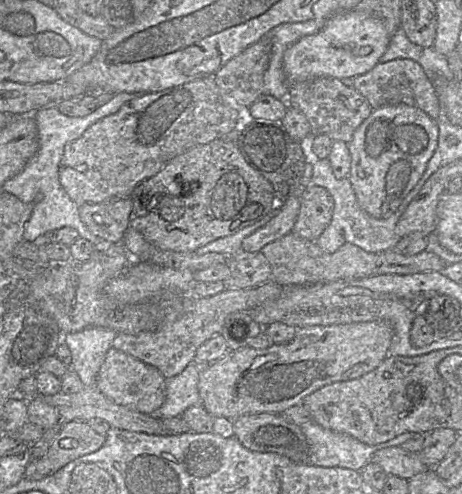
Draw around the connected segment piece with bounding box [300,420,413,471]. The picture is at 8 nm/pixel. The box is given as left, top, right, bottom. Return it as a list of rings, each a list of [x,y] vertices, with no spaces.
[[[313,420],[300,426],[310,448],[308,465],[341,467],[361,471],[372,462],[374,453],[382,448],[399,447],[412,438],[412,432],[402,433],[377,445],[367,445],[341,432],[323,428]]]

